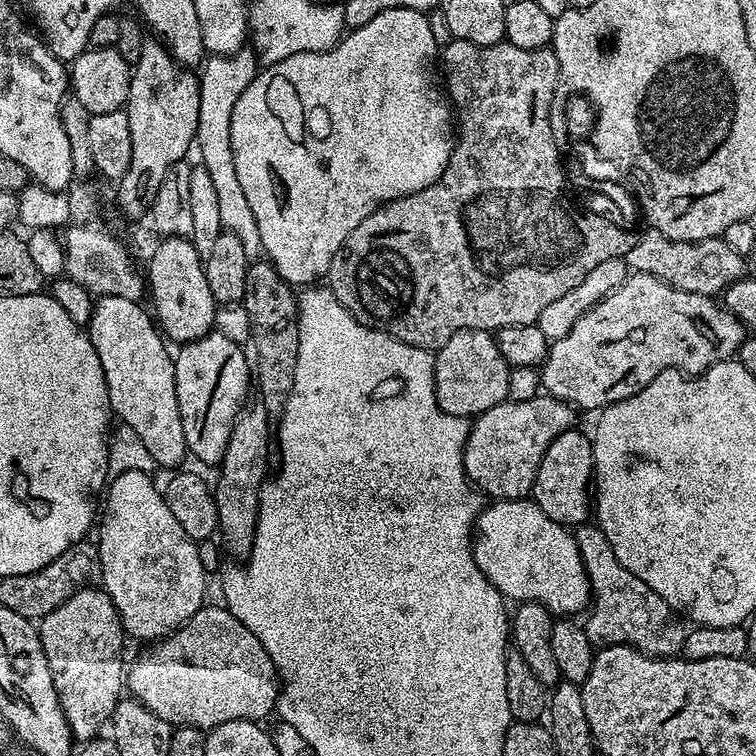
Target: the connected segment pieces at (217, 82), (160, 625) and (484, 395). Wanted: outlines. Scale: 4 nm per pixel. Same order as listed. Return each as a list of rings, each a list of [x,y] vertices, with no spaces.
[[[241,50],[232,56],[207,57],[204,73],[199,73],[200,102],[198,104],[198,130],[194,141],[195,151],[200,151],[199,163],[210,174],[214,182],[215,193],[218,194],[219,217],[223,231],[232,232],[238,242],[246,250],[249,258],[258,252],[258,222],[254,222],[254,213],[250,210],[250,202],[246,202],[246,193],[238,183],[238,170],[234,170],[234,154],[230,146],[230,118],[234,114],[234,106],[238,106],[238,98],[242,98],[242,90],[254,82],[258,71],[256,53]]]
[[[136,470],[111,477],[103,497],[104,517],[98,520],[102,587],[120,611],[125,633],[147,642],[163,640],[176,632],[206,604],[206,575],[197,541],[182,530],[164,501],[163,491],[152,479],[149,473]]]
[[[467,328],[452,334],[435,357],[435,396],[444,413],[468,420],[508,399],[512,368],[502,358],[492,332]]]

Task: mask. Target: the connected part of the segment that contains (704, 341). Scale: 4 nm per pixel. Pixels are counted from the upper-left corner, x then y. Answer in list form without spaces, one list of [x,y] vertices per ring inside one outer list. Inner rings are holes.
[[[632,272],[602,302],[598,302],[566,334],[566,338],[551,341],[548,356],[540,368],[540,382],[547,395],[572,405],[577,410],[596,408],[603,410],[609,404],[638,394],[662,370],[675,368],[685,374],[699,374],[720,360],[731,360],[740,351],[746,339],[743,322],[713,297],[690,294],[678,290],[673,284],[662,282],[650,274]]]

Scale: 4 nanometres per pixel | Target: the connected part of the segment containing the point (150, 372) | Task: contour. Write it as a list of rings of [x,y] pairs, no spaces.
[[[99,297],[92,305],[92,317],[86,331],[96,347],[98,362],[102,362],[110,406],[113,413],[118,414],[119,423],[130,426],[130,430],[135,430],[138,438],[142,438],[157,469],[176,470],[183,465],[180,463],[184,456],[186,460],[189,455],[174,386],[176,362],[165,337],[157,331],[149,309],[142,305],[140,300],[130,298]]]

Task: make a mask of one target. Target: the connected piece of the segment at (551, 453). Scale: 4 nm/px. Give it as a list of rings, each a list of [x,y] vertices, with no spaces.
[[[575,427],[567,428],[542,454],[538,474],[534,478],[531,499],[554,522],[565,526],[579,526],[590,516],[590,489],[594,484],[592,475],[592,441],[589,433],[576,432]]]

